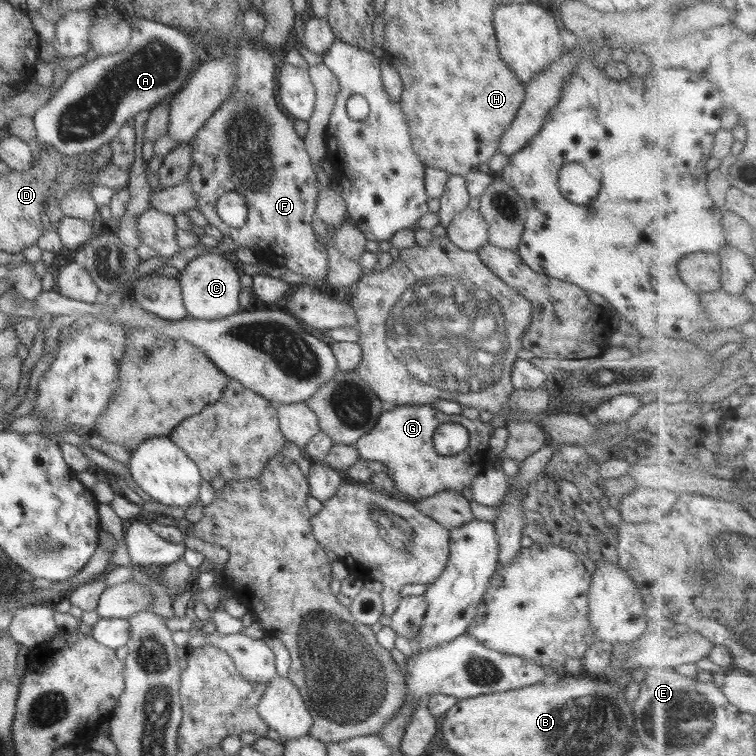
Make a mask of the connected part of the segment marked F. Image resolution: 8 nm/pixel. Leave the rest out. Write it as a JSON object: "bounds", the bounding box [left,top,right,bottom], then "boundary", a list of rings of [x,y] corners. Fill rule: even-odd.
{"bounds":[187,40,329,287],"boundary":[[[242,40],[237,46],[237,53],[235,54],[235,68],[238,70],[236,74],[236,84],[232,88],[232,94],[228,97],[228,100],[224,104],[220,104],[220,110],[216,110],[216,113],[212,114],[212,118],[208,118],[208,121],[200,128],[191,141],[190,147],[192,147],[192,163],[194,163],[190,170],[187,172],[187,182],[192,187],[193,193],[195,194],[195,199],[197,200],[196,210],[200,211],[202,215],[208,221],[208,225],[215,226],[224,236],[232,238],[232,240],[239,246],[240,249],[248,249],[252,251],[261,262],[272,263],[276,267],[286,266],[288,270],[304,276],[305,284],[310,287],[316,286],[316,282],[322,282],[325,280],[325,276],[328,272],[329,267],[329,254],[324,241],[319,240],[315,235],[312,228],[312,220],[315,214],[316,203],[318,195],[320,194],[319,182],[316,179],[316,172],[313,167],[310,155],[305,148],[305,143],[300,136],[295,131],[295,120],[278,106],[274,92],[276,92],[276,57],[274,56],[274,51],[264,46],[260,42],[251,42]],[[227,192],[237,192],[241,194],[246,199],[246,204],[248,205],[248,216],[246,218],[246,223],[240,228],[232,228],[220,220],[218,214],[216,213],[216,201]]]}

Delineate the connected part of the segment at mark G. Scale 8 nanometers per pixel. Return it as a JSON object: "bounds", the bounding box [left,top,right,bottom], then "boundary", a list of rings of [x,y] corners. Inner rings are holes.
{"bounds":[354,405,494,500],"boundary":[[[402,405],[383,410],[376,426],[363,434],[354,445],[360,458],[382,462],[386,466],[386,474],[394,481],[397,496],[419,500],[444,490],[461,492],[466,486],[470,487],[485,469],[487,448],[494,429],[490,423],[480,419],[470,420],[462,414],[444,414],[433,405]],[[446,423],[461,424],[468,429],[471,440],[459,457],[444,456],[435,451],[434,433],[440,424]]]}

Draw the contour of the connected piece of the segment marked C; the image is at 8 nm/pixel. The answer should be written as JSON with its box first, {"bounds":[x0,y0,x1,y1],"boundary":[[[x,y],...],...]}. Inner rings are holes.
{"bounds":[180,249,242,320],"boundary":[[[201,249],[199,255],[190,260],[180,273],[180,288],[183,305],[190,317],[200,320],[216,320],[242,310],[238,303],[240,296],[240,275],[238,267],[222,257],[219,251]]]}

